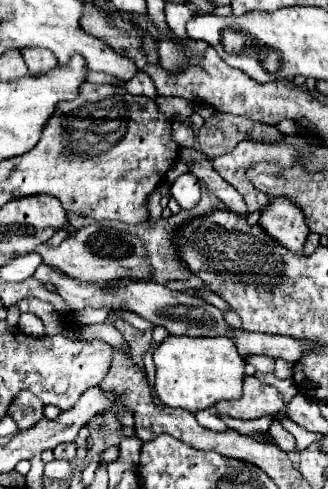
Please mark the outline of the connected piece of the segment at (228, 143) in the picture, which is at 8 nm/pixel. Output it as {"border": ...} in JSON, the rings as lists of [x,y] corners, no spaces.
{"border":[[[218,112],[212,120],[206,120],[206,124],[200,128],[198,142],[200,142],[200,148],[208,156],[216,158],[216,156],[232,150],[242,140],[272,142],[272,140],[276,140],[276,136],[280,138],[282,134],[268,124],[260,124],[260,122],[252,122],[248,118]]]}

